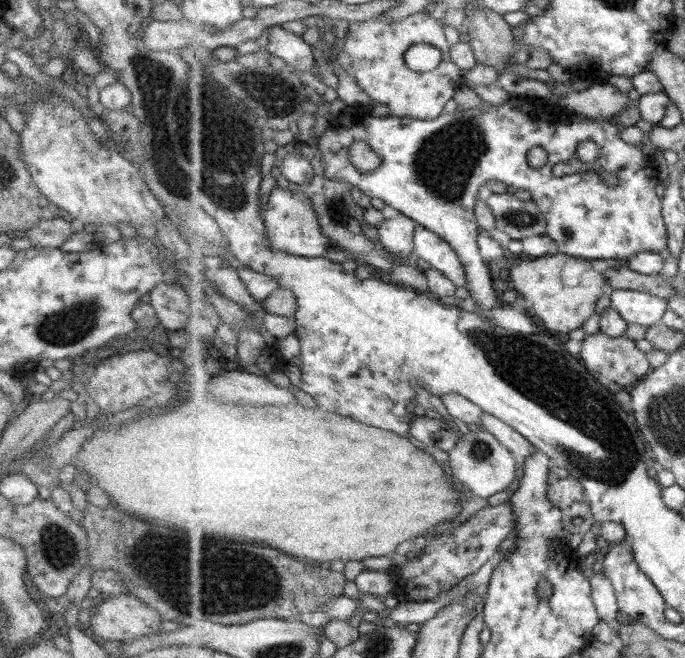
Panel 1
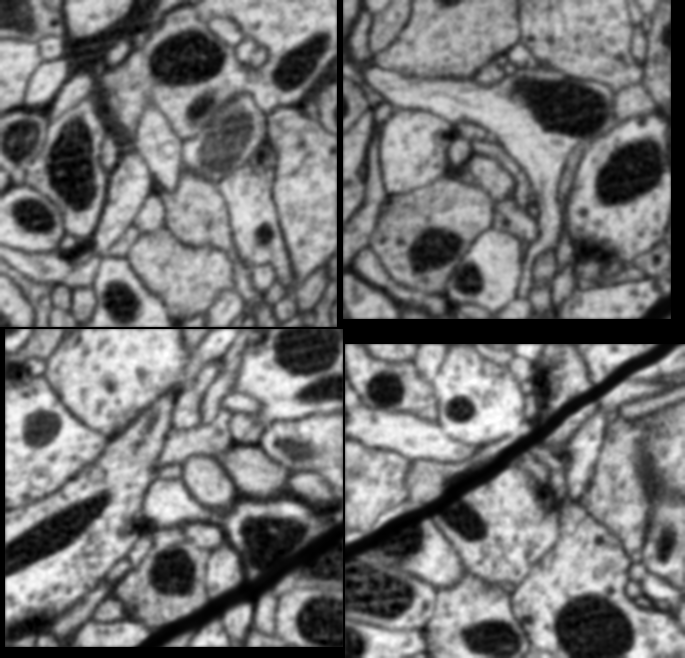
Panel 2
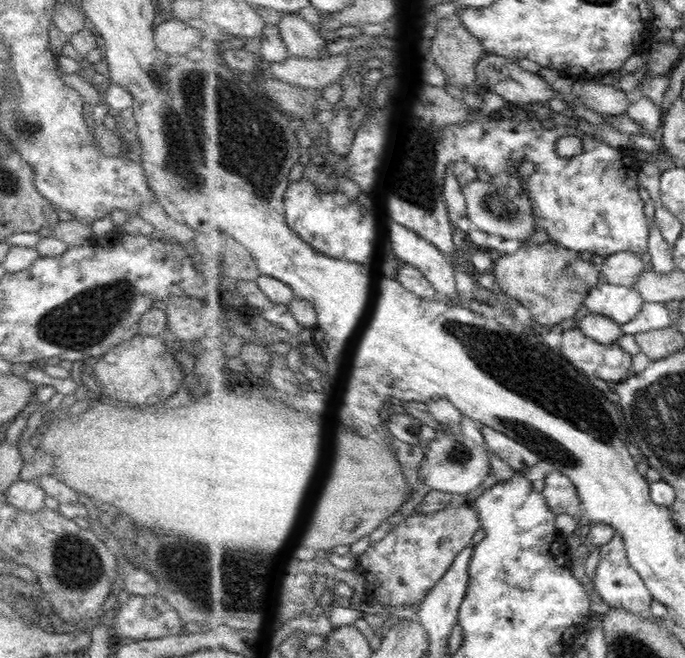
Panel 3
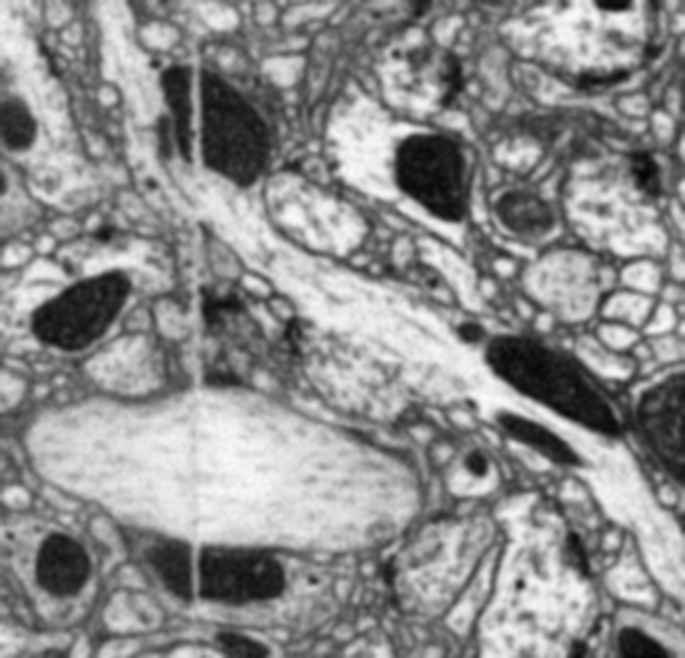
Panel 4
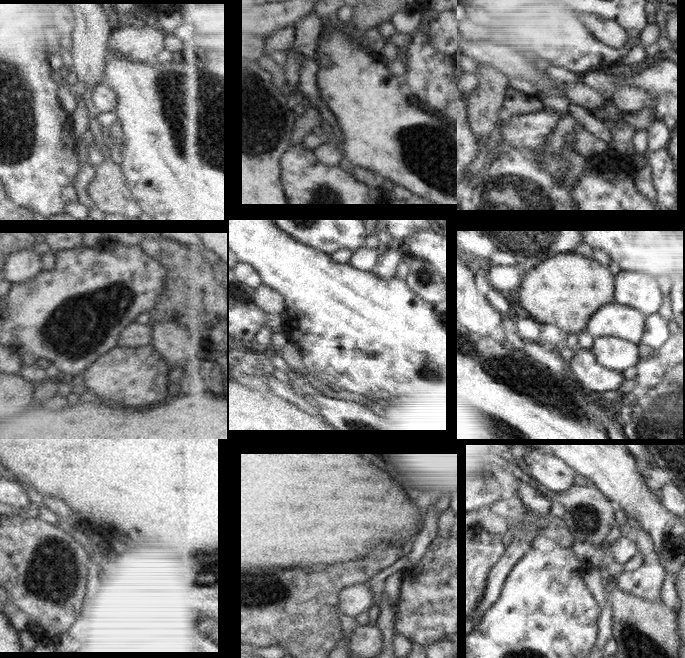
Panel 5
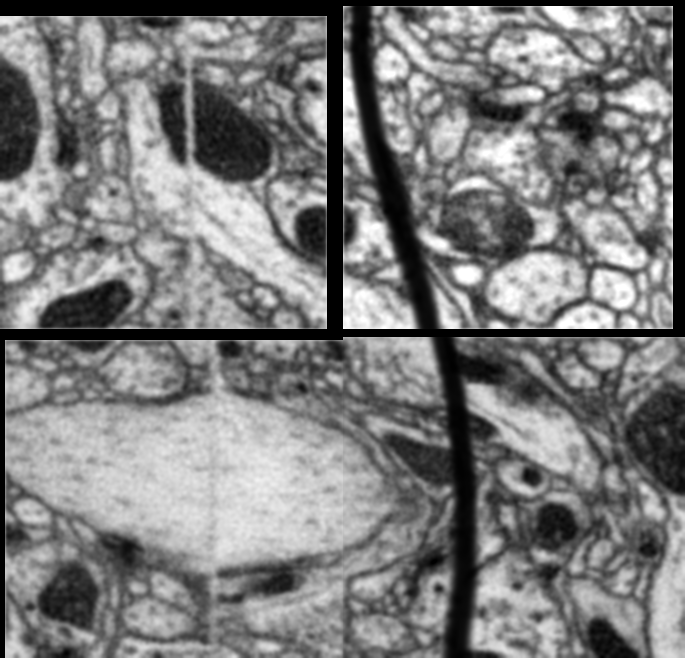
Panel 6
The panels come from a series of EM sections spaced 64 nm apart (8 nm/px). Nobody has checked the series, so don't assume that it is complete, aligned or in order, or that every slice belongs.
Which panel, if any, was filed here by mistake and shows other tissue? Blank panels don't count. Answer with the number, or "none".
2

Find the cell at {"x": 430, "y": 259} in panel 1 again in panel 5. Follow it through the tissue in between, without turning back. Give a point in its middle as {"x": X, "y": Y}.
{"x": 473, "y": 310}

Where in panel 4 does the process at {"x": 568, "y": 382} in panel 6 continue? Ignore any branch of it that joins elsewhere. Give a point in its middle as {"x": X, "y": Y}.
{"x": 619, "y": 367}

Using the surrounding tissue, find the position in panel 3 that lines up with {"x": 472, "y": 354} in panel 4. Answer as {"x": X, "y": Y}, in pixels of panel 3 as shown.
{"x": 454, "y": 350}

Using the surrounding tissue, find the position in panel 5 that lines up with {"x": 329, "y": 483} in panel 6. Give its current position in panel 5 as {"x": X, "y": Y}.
{"x": 316, "y": 490}

